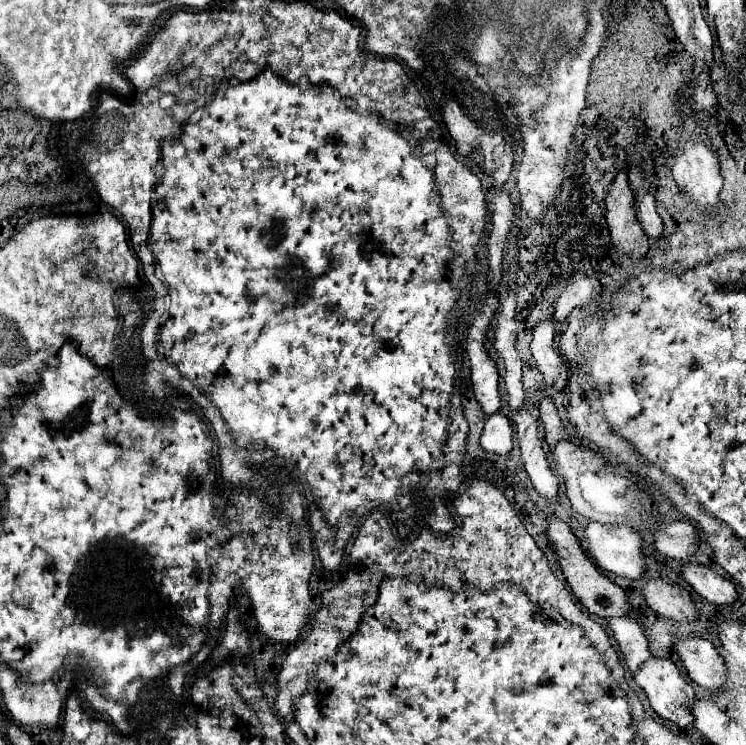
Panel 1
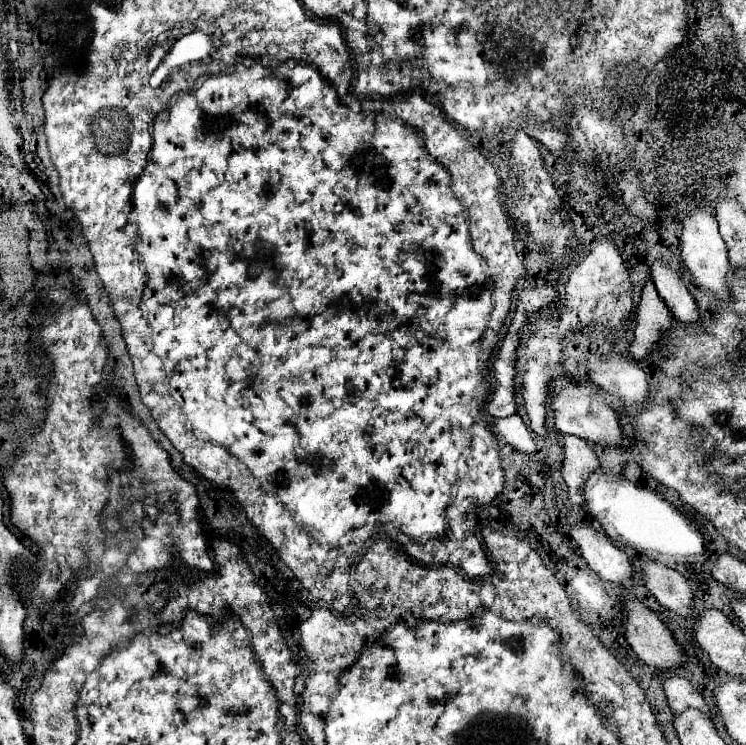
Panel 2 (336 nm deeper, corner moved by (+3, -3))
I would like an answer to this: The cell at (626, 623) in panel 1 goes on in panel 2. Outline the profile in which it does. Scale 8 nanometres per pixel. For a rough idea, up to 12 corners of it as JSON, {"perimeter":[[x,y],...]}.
{"perimeter":[[668,674],[662,690],[672,712],[696,708],[710,714],[684,676]]}

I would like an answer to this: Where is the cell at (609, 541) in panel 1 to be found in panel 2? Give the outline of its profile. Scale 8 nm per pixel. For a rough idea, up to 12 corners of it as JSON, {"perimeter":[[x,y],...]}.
{"perimeter":[[658,562],[642,564],[644,586],[668,610],[692,616],[686,578]]}

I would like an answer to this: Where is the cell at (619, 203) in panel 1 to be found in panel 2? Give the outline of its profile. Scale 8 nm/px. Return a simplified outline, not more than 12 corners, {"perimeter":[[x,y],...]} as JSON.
{"perimeter":[[654,282],[642,288],[628,352],[644,360],[672,326]]}

